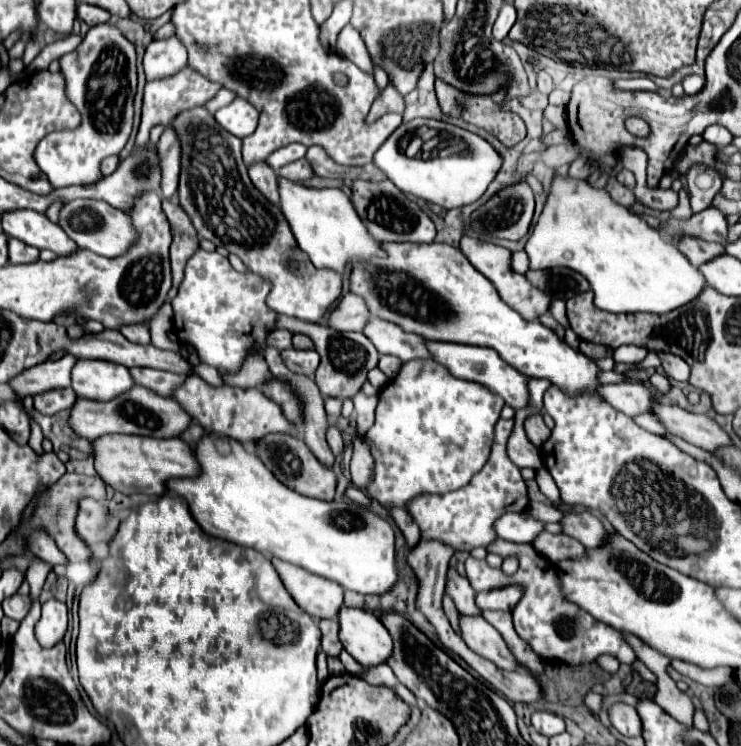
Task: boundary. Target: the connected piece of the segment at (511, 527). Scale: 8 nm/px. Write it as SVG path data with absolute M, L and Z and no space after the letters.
M521 512L521 514L503 514L493 524L493 530L495 530L497 538L525 544L525 542L531 542L543 530L543 522L535 520L527 512Z

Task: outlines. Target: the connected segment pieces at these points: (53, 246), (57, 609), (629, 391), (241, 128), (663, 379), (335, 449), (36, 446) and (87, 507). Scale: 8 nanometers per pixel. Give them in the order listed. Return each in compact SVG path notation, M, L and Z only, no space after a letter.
M11 210L1 218L3 232L19 238L39 250L53 250L57 256L67 256L77 250L77 244L53 224L45 214L33 210Z
M51 598L43 604L41 618L35 626L35 638L39 638L41 646L49 648L61 642L65 632L67 632L67 606L65 602Z
M619 382L619 384L603 384L599 390L601 398L605 398L613 408L621 410L627 416L643 414L651 410L653 396L641 382Z
M237 98L229 106L215 112L215 120L237 138L253 134L257 128L257 118L259 118L257 108L243 98Z
M655 372L653 376L651 376L651 386L655 388L655 390L659 390L659 392L669 392L671 390L671 384L669 384L669 378L667 376L663 376L663 374L659 374L659 372Z
M331 426L331 428L327 430L327 442L329 442L329 448L331 448L331 452L333 452L335 456L339 456L339 454L343 452L343 440L341 440L341 432L339 432L335 426Z
M30 419L31 434L29 438L28 445L37 453L43 454L42 441L44 439L43 433L39 425L33 420Z
M83 498L79 502L75 528L89 546L95 546L97 542L109 542L117 530L117 524L119 524L119 518L99 502L91 498Z

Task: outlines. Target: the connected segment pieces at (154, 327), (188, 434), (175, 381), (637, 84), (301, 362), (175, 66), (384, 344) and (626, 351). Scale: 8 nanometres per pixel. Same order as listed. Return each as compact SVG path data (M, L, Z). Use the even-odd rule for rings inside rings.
M167 300L157 314L151 318L151 342L159 348L173 348L179 350L179 344L173 344L167 340L167 332L173 328L173 310L171 310L171 302Z
M193 422L193 426L189 426L189 430L185 430L185 434L179 434L179 438L185 440L185 442L189 442L189 444L197 444L197 440L203 434L205 434L205 430L197 422Z
M129 368L131 378L135 384L145 386L157 394L165 394L171 396L173 390L183 384L185 376L179 374L171 374L171 372L163 372L163 370L153 370L153 368Z
M639 76L639 78L631 78L631 80L613 80L613 88L617 88L617 90L653 90L653 92L657 92L657 86L647 76Z
M289 348L289 350L281 352L281 358L289 370L293 370L295 374L305 374L309 378L313 378L313 374L319 366L319 354L315 350Z
M177 38L153 40L143 56L143 70L147 82L161 80L177 74L187 66L187 50Z
M371 316L365 324L363 334L375 344L379 354L393 354L403 362L415 358L431 358L421 336L405 332L399 326L393 326L393 322Z
M619 346L617 350L613 350L613 360L615 362L635 364L635 362L641 362L645 356L647 356L647 350L639 348L639 346Z

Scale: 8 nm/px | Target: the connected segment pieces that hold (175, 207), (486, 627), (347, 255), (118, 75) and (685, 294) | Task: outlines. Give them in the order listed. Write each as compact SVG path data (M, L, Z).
M163 200L163 212L171 224L173 232L173 244L171 244L171 268L173 268L173 286L179 288L185 262L195 254L199 248L199 236L193 230L193 224L189 222L189 216L181 210L179 204L173 204L169 200Z
M459 614L459 628L461 628L461 638L475 654L481 654L483 658L495 662L503 670L517 668L517 660L507 648L505 640L483 616L477 618L477 616Z
M279 178L281 212L285 214L289 228L299 248L309 254L317 268L331 268L343 274L345 266L371 256L383 256L385 252L377 246L375 238L365 230L361 218L353 210L349 196L341 188L311 188L287 178Z
M99 24L87 32L73 52L61 58L61 72L67 82L67 96L83 120L75 130L45 136L35 150L35 160L57 188L93 184L103 178L99 170L101 160L119 154L131 134L133 96L137 88L135 48L115 26Z
M555 176L545 208L525 244L531 270L565 266L583 274L595 292L595 306L617 314L665 314L697 298L705 286L701 272L671 242L665 242L657 228L631 224L631 214L625 212L607 190L593 188L585 180Z

